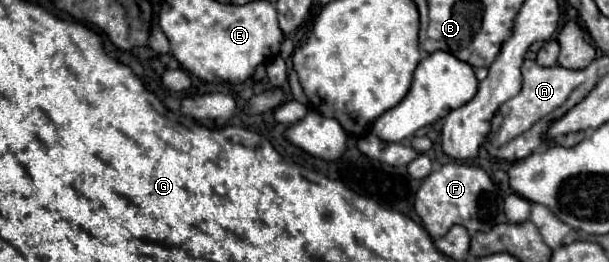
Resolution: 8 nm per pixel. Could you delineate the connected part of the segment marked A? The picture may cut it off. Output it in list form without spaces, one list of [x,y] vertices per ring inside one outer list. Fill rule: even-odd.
[[[523,61],[521,73],[523,73],[521,91],[497,109],[491,121],[491,135],[485,143],[485,149],[489,151],[489,155],[503,159],[503,161],[521,161],[529,153],[537,151],[541,147],[541,137],[533,133],[541,131],[543,135],[547,131],[549,121],[555,119],[557,109],[567,101],[571,91],[577,89],[581,83],[585,83],[585,71],[571,71],[561,65],[541,67],[535,61]]]

